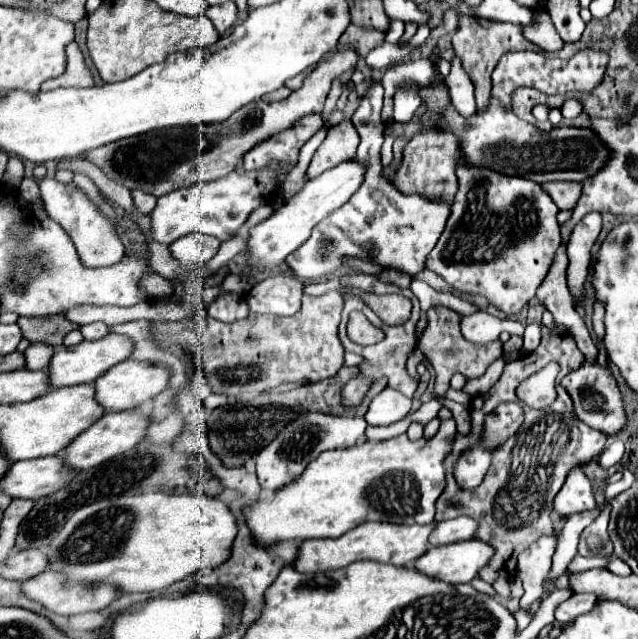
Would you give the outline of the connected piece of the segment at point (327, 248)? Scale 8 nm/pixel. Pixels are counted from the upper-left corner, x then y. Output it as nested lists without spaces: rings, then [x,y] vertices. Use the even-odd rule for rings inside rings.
[[[372,81],[366,95],[360,97],[360,105],[352,115],[352,123],[360,133],[356,159],[366,169],[360,189],[354,193],[354,197],[350,197],[348,203],[320,221],[300,249],[286,257],[288,267],[300,279],[316,279],[338,271],[340,267],[348,265],[348,259],[370,261],[380,269],[396,269],[414,277],[424,271],[426,259],[446,225],[446,219],[450,215],[450,207],[446,203],[426,201],[418,195],[404,195],[396,189],[392,179],[384,177],[380,163],[380,147],[384,141],[384,123],[380,119],[382,97],[382,83]],[[332,247],[336,251],[332,251]]]

